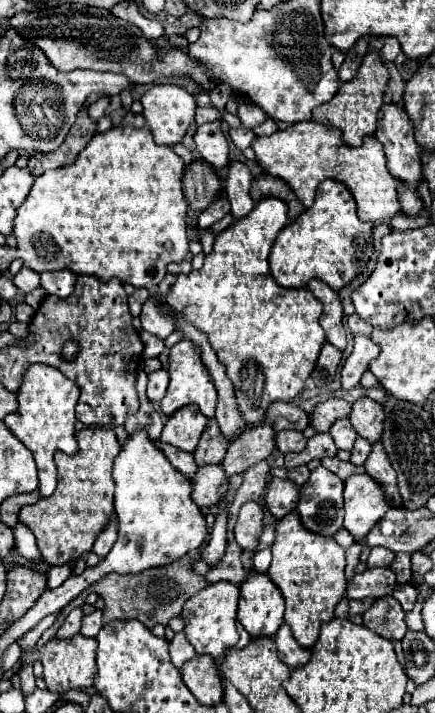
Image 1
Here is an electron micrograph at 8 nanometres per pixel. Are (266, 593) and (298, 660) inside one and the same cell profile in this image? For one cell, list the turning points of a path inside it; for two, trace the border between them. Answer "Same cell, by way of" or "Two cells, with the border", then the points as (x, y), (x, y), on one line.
Two cells, with the border (273, 638), (276, 636), (276, 633), (280, 630), (280, 627), (283, 624)

